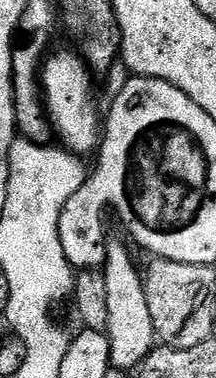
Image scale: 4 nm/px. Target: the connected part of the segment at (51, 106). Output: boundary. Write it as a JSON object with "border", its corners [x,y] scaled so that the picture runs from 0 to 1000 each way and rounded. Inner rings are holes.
{"border":[[[273,132],[259,143],[213,146],[190,175],[190,257],[241,347],[296,376],[278,378],[333,410],[435,410],[468,376],[468,302],[440,294],[440,249],[421,241],[431,196],[380,151],[333,132]]]}

